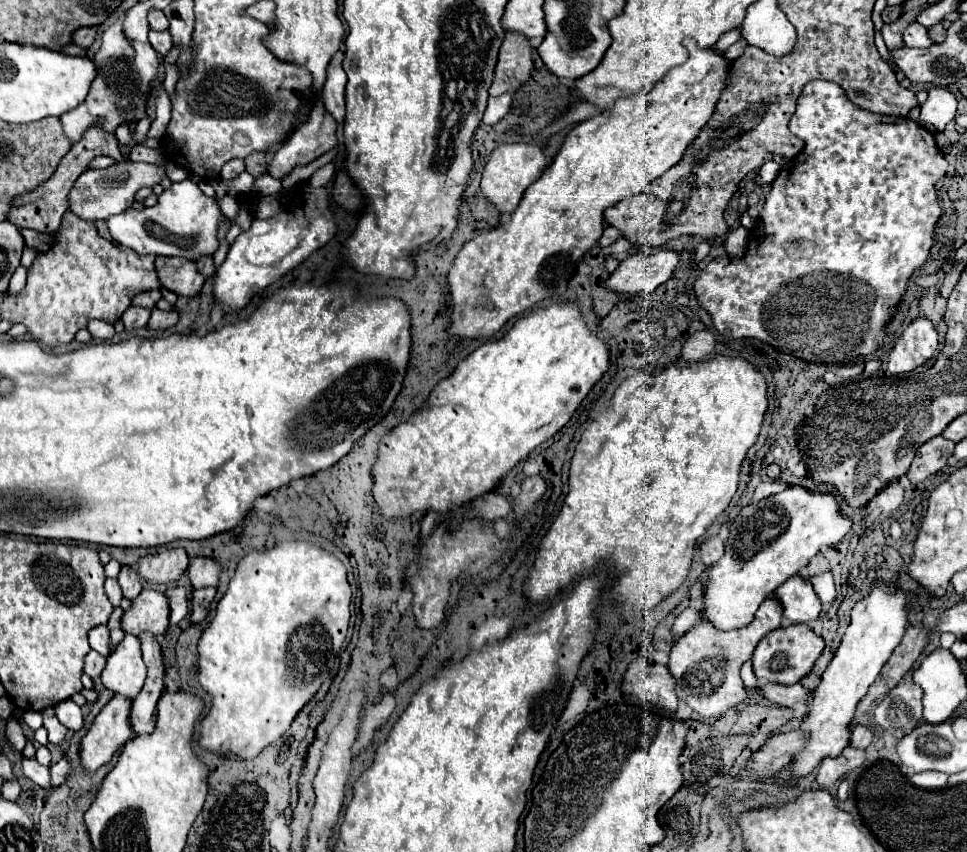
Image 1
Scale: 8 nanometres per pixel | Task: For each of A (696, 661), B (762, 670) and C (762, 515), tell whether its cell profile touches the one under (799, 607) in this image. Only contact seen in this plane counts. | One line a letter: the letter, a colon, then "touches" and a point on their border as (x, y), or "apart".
A: touches (780, 606)
B: touches (800, 622)
C: touches (782, 583)

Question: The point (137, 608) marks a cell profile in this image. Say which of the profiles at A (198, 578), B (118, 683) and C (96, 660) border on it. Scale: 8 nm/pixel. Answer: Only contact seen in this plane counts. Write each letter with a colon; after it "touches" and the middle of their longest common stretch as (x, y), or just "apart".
A: apart
B: touches (132, 634)
C: apart

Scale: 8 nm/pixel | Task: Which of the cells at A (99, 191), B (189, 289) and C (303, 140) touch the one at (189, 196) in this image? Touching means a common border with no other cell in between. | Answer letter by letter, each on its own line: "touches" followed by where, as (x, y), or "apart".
A: touches (118, 213)
B: touches (176, 256)
C: apart

